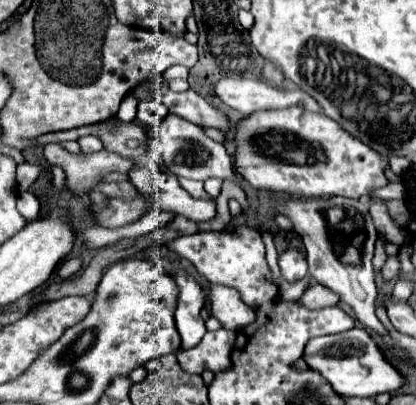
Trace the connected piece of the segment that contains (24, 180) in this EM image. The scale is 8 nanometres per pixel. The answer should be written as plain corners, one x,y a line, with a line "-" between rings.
22,163
22,165
18,165
18,189
20,191
24,191
24,189
30,189
30,185
36,181
36,177
42,173
42,171
46,171
46,167
42,167
42,165
30,165
30,163

